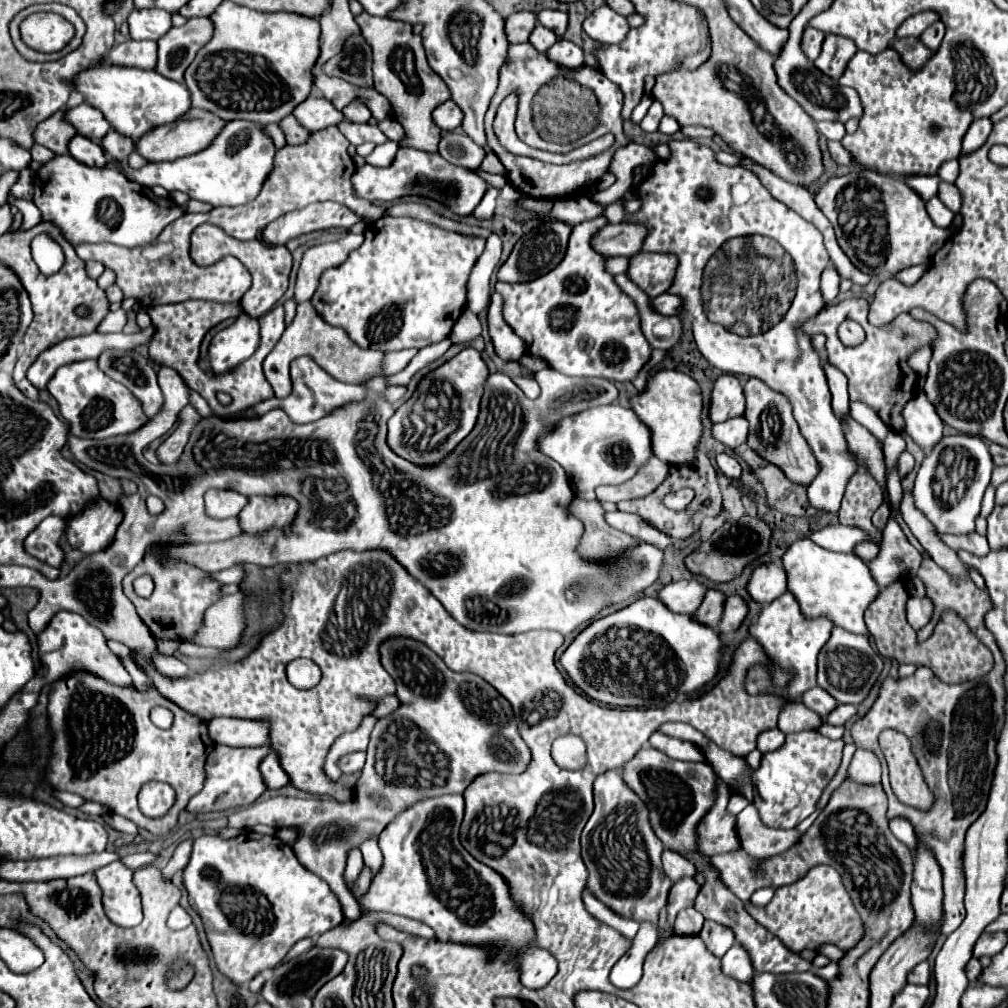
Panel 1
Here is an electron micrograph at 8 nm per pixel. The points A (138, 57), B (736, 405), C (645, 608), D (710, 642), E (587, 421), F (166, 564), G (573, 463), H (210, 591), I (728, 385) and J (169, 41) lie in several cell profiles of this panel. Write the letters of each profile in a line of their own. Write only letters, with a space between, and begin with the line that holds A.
A
B I
C D
E G
F H
J

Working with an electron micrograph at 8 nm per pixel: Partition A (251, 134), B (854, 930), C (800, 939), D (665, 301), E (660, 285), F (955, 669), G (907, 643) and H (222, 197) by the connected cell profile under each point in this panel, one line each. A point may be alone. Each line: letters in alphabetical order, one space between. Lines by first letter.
A H
B C
D
E
F G

